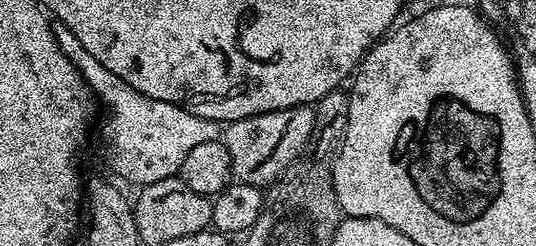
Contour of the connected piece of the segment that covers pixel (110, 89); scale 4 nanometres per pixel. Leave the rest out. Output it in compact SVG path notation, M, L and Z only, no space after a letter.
M53 22L52 32L58 41L58 49L62 49L66 57L70 57L70 61L79 69L80 76L87 81L88 88L96 96L103 114L104 111L108 114L104 119L104 151L108 154L108 163L112 166L113 173L121 175L126 182L133 183L133 188L139 189L146 185L154 185L154 181L166 181L179 176L182 161L186 161L186 157L197 145L206 145L206 141L217 141L221 138L222 127L217 120L198 117L187 111L185 107L179 107L177 103L146 97L138 93L138 89L126 85L122 77L114 77L114 73L110 73L110 69L106 69L102 61L94 61L94 57L90 57L90 53L82 49L82 41L78 41L78 37L74 37L74 33L66 29L66 25Z

